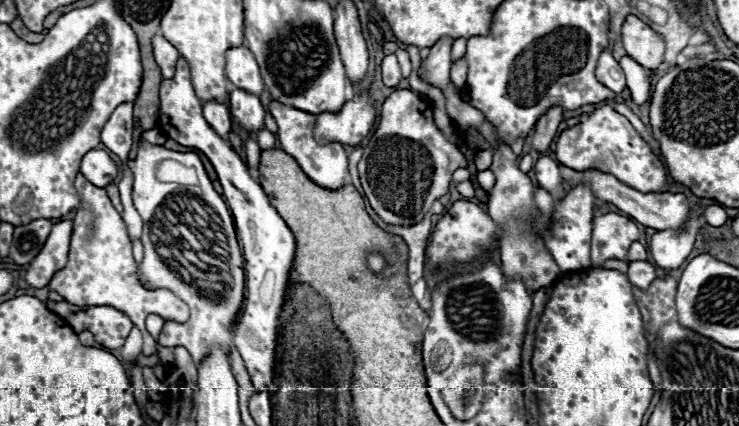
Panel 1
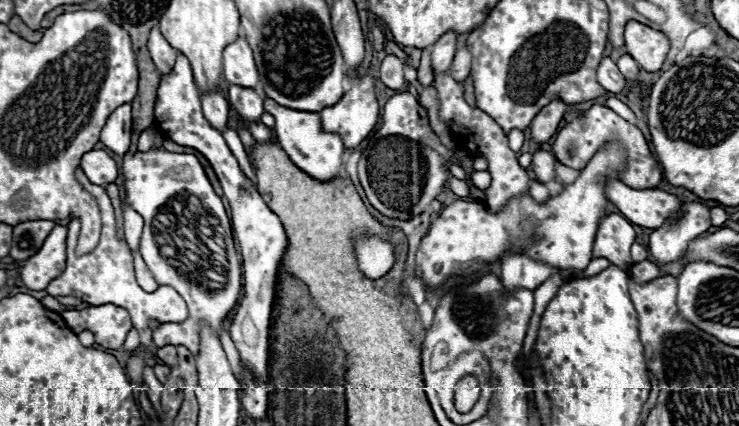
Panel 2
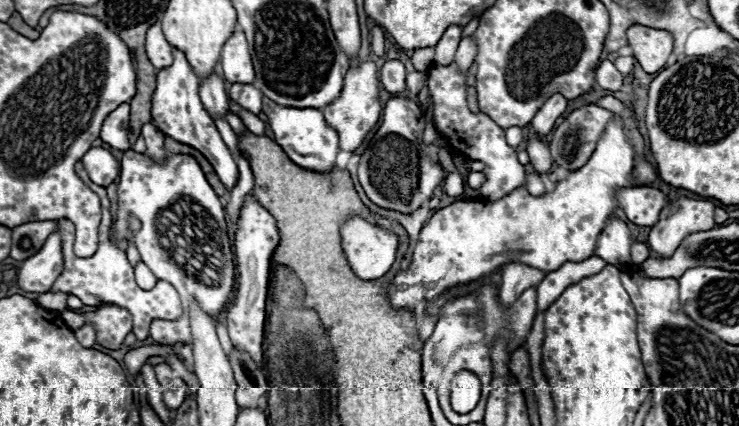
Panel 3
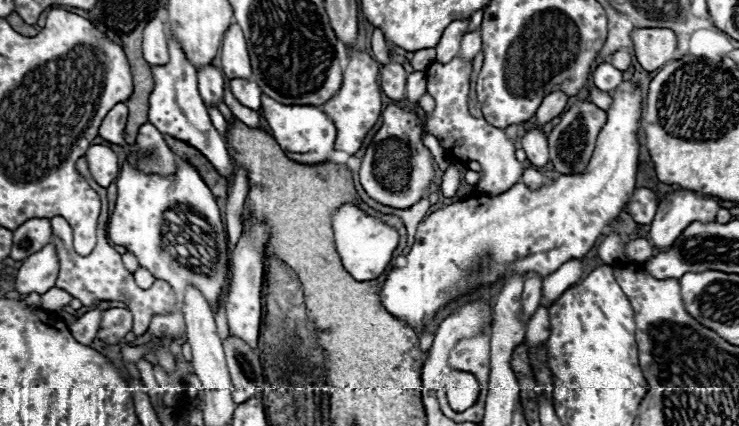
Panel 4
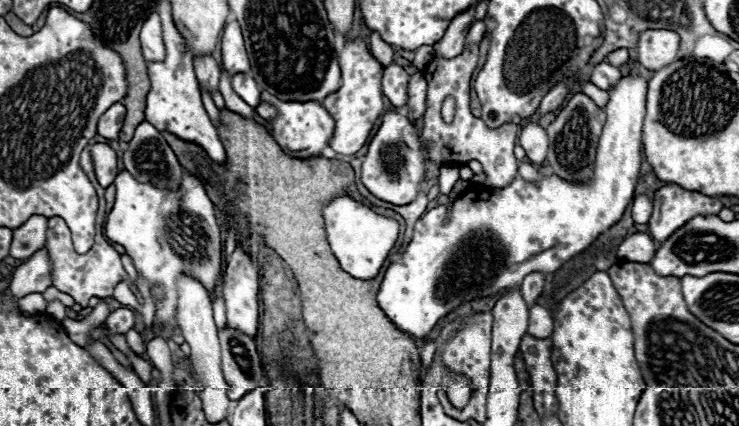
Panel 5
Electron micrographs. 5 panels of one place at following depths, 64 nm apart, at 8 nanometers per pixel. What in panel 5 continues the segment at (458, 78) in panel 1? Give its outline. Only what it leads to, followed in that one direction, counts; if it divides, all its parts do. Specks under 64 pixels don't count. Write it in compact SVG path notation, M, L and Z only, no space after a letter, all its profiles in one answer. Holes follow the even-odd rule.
M480 20L480 22L474 22L474 24L470 26L468 38L466 38L466 48L474 46L474 44L480 44L480 40L482 40L482 36L484 36L484 30L486 30L486 26L484 26L482 20Z

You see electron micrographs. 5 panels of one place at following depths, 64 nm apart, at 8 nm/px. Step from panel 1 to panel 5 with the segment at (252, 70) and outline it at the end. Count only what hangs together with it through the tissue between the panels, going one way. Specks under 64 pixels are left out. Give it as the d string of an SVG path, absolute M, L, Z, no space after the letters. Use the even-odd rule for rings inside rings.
M238 22L226 24L222 32L222 64L230 76L246 74L250 70L250 62L246 56L244 38L242 38Z

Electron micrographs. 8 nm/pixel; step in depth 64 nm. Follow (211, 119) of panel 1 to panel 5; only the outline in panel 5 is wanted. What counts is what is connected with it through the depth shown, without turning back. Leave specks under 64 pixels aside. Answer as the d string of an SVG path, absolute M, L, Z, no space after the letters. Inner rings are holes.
M204 56L204 58L196 58L194 60L194 68L196 68L196 76L200 86L206 92L216 92L218 90L218 82L220 82L220 66L214 62L212 56Z

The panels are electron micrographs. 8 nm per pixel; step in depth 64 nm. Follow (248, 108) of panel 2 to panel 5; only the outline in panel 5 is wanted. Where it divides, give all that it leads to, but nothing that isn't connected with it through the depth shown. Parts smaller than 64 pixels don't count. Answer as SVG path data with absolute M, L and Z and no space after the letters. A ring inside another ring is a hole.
M248 74L232 76L232 88L248 106L256 108L260 104L260 88L256 86L256 82Z

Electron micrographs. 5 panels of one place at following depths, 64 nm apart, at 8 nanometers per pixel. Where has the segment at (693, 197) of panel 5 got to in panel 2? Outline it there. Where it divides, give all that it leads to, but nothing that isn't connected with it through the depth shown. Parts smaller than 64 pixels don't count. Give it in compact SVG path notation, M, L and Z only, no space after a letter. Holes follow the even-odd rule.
M690 202L682 206L682 216L676 218L674 222L664 224L662 228L656 228L650 234L650 254L658 264L672 264L682 258L686 252L688 244L706 232L710 228L710 218L708 218L708 206L702 206L698 202Z

